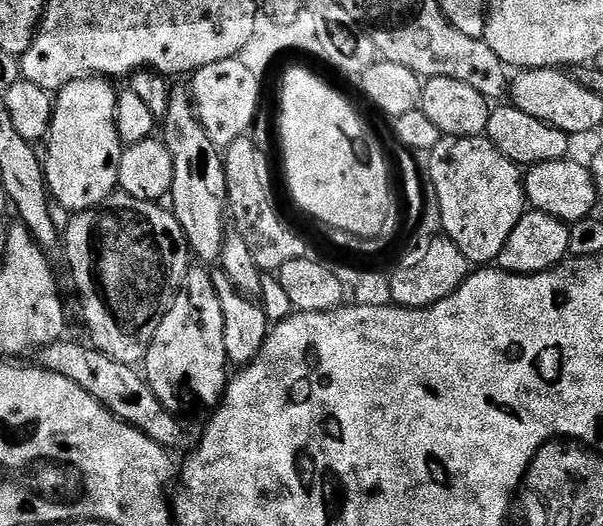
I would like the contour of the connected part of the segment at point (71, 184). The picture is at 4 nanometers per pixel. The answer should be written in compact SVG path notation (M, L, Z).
M90 75L87 79L77 79L64 85L56 92L54 99L54 116L50 122L50 152L45 152L46 183L50 186L53 202L66 210L66 213L77 213L98 207L109 195L119 190L118 174L120 157L124 144L118 132L116 122L116 105L119 88L105 77Z

